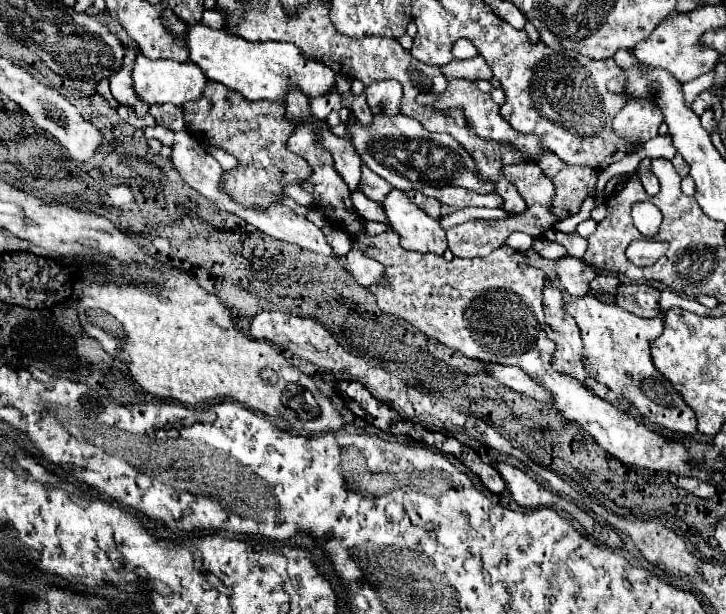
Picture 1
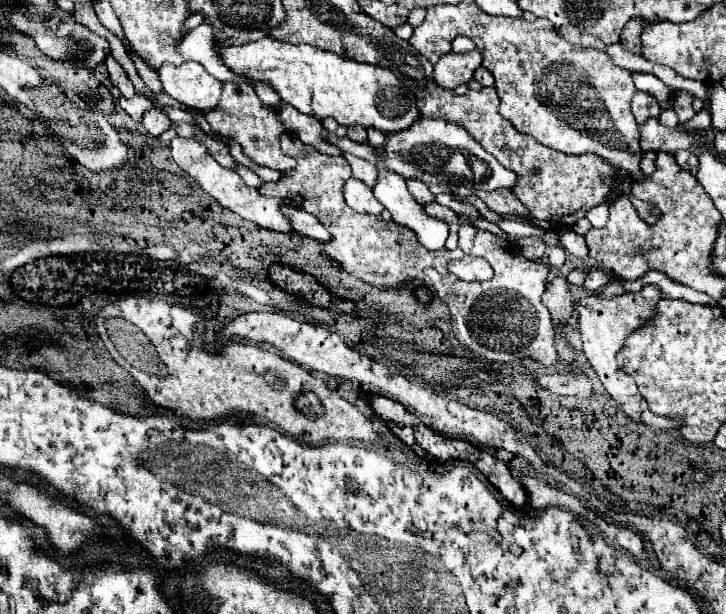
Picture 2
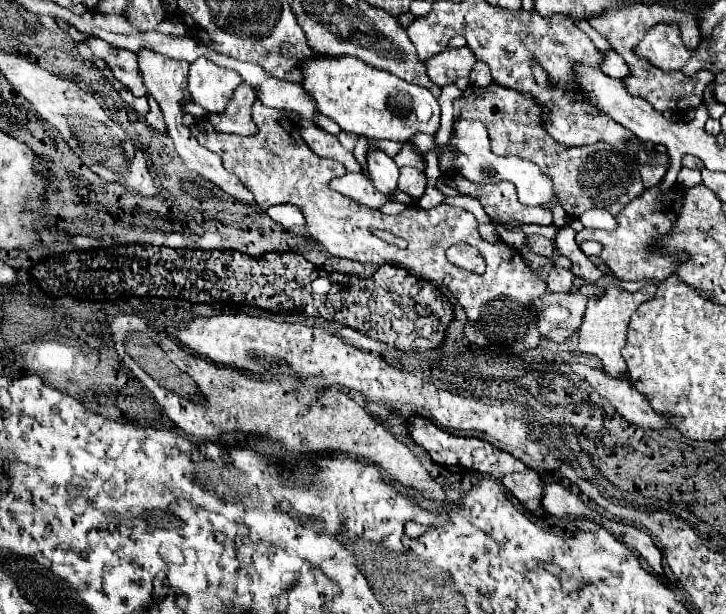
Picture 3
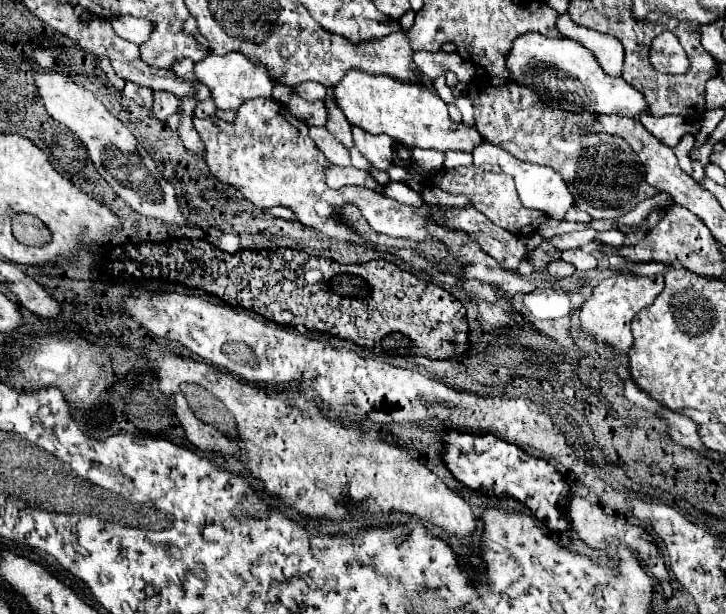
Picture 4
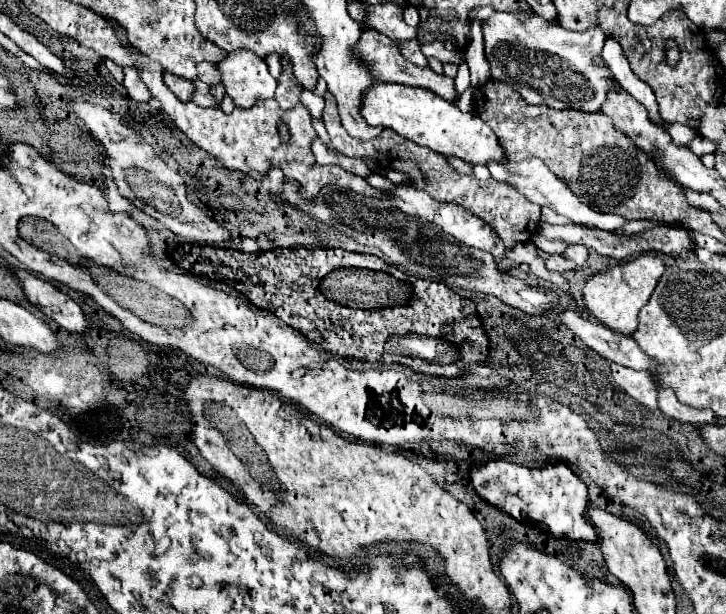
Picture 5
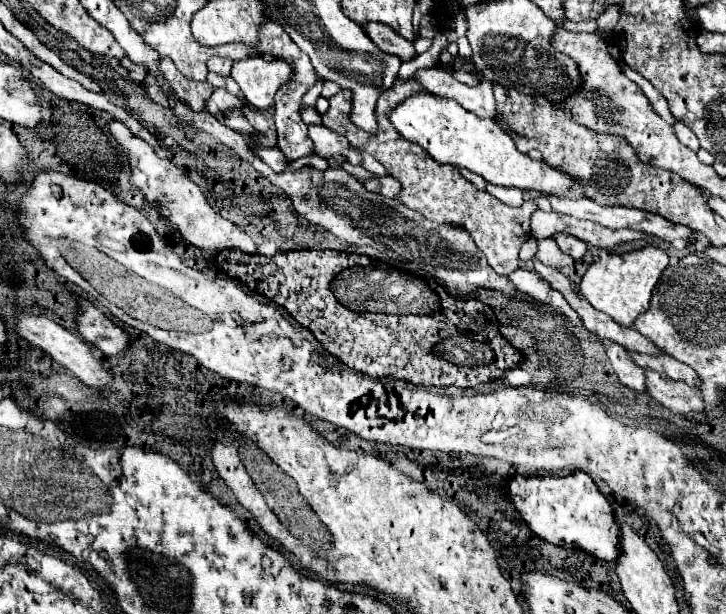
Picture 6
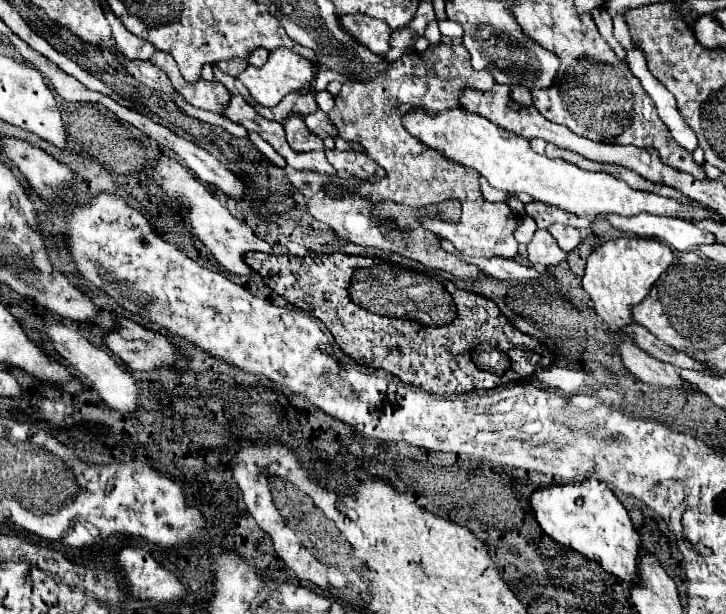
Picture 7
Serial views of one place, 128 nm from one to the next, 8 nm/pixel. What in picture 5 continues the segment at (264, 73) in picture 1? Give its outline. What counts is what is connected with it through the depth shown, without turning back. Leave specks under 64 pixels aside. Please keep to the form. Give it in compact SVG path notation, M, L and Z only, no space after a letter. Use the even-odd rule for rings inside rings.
M374 84L364 92L360 116L370 126L390 128L406 140L426 146L442 156L456 156L468 164L486 164L488 160L504 158L496 134L476 114L460 112L452 102L428 92L426 88L408 88L402 84Z

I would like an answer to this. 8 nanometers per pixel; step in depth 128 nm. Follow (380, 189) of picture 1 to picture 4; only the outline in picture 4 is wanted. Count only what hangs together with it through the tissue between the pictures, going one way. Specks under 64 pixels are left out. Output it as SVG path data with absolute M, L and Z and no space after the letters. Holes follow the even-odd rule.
M312 126L312 128L308 128L308 134L312 136L314 144L324 152L324 156L332 164L336 164L336 166L350 166L350 154L348 154L348 150L330 132L326 132L326 128Z

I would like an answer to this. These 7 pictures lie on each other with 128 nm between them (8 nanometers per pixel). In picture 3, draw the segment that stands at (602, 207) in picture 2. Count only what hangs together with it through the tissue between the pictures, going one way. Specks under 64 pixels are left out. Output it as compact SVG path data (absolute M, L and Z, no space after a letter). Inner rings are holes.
M590 208L586 210L582 216L580 216L580 222L584 226L590 226L590 228L604 228L604 230L610 230L610 226L616 226L616 218L602 210L602 208Z

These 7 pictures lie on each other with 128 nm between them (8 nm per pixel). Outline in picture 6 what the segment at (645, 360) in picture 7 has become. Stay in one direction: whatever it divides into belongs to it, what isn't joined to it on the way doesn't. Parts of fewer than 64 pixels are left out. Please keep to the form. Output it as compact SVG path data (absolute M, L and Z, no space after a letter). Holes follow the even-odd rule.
M646 370L646 386L648 386L648 394L674 414L686 416L692 412L706 410L704 400L694 388L690 388L684 382L674 382L664 374Z

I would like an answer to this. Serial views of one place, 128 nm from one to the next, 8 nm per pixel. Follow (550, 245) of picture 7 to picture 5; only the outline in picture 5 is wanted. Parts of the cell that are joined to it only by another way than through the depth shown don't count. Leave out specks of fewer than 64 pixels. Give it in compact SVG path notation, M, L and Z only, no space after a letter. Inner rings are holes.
M552 254L552 256L548 258L548 262L546 262L546 268L562 274L562 272L574 270L574 268L576 268L576 264L572 264L572 260L566 260L566 258L564 258L564 256L560 256L560 254Z

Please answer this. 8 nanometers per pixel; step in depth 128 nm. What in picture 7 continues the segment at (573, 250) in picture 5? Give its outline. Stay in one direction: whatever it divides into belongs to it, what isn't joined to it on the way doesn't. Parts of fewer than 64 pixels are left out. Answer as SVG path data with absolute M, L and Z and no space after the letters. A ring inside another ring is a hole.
M554 224L552 228L548 228L548 232L556 238L558 246L560 246L564 252L572 252L572 250L578 248L578 244L582 242L582 234L580 234L580 230L570 228L570 226Z

